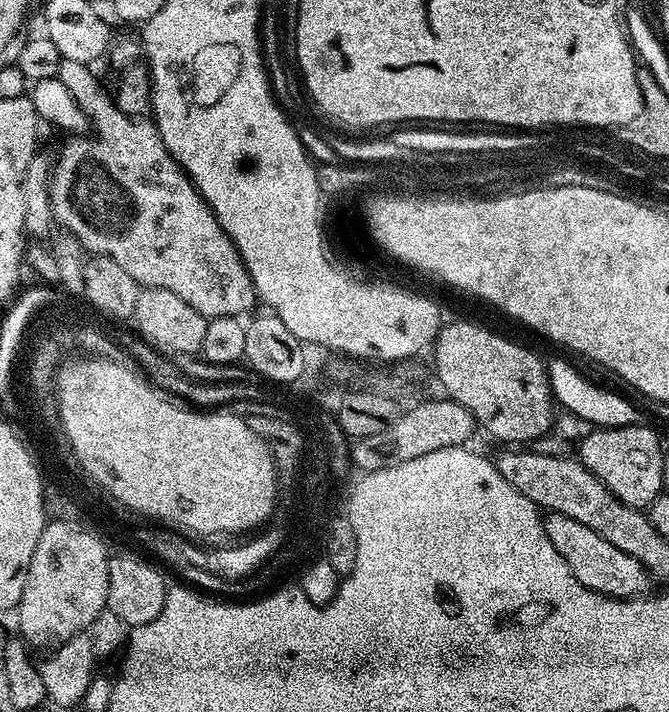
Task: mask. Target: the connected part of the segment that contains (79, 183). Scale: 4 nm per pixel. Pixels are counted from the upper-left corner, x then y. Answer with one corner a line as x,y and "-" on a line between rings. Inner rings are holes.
61,59
59,78
66,84
67,90
70,90
74,102
80,104
81,110
91,120
91,131
95,135
73,135
71,138
68,138
68,141
64,144
64,149
60,152
60,157
54,160
54,163
51,165
48,189
50,190
53,221
57,225
65,224
76,235
77,242
88,251
88,254
92,256
109,256
111,260
118,262
118,266
122,266
122,270
126,270
126,274
130,274
130,278
134,278
134,282
138,282
141,288
170,290
174,294
178,294
178,298
182,298
182,302
187,302
189,306
194,306
194,310
198,310
198,314
209,318
213,316
243,317
245,315
244,312
249,311
248,313
251,313
253,311
251,308
258,304
256,287
250,278
250,274
244,268
242,258
236,252
234,242
226,234
226,230
222,230
218,218
212,213
212,207
200,197
200,191
192,185
192,180
180,169
180,163
173,158
170,150
166,150
166,142
162,142
160,131
156,128
155,123
148,118
133,118
122,114
122,110
116,105
113,93
109,89
107,92
104,89
103,82
91,71
93,69
82,62

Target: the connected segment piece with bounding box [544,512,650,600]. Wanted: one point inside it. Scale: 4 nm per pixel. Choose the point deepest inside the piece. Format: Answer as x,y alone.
599,565

